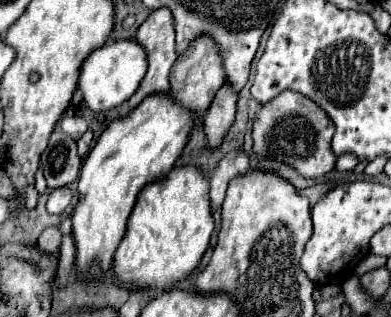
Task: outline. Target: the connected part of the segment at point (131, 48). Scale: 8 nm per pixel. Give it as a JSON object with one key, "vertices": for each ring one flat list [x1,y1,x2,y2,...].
{"vertices":[[135,40,107,42,103,48,93,50,81,66,79,88,83,90,85,104,95,112,121,106,135,94,135,88,139,88,145,72,147,72,147,54,139,46,139,42]]}

